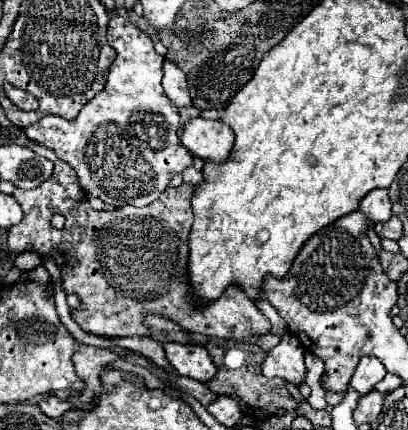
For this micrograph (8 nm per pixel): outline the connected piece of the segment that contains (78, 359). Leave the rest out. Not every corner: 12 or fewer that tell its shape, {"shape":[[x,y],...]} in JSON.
{"shape":[[82,346],[74,352],[76,374],[86,388],[82,402],[100,392],[100,372],[118,356],[110,350]]}

